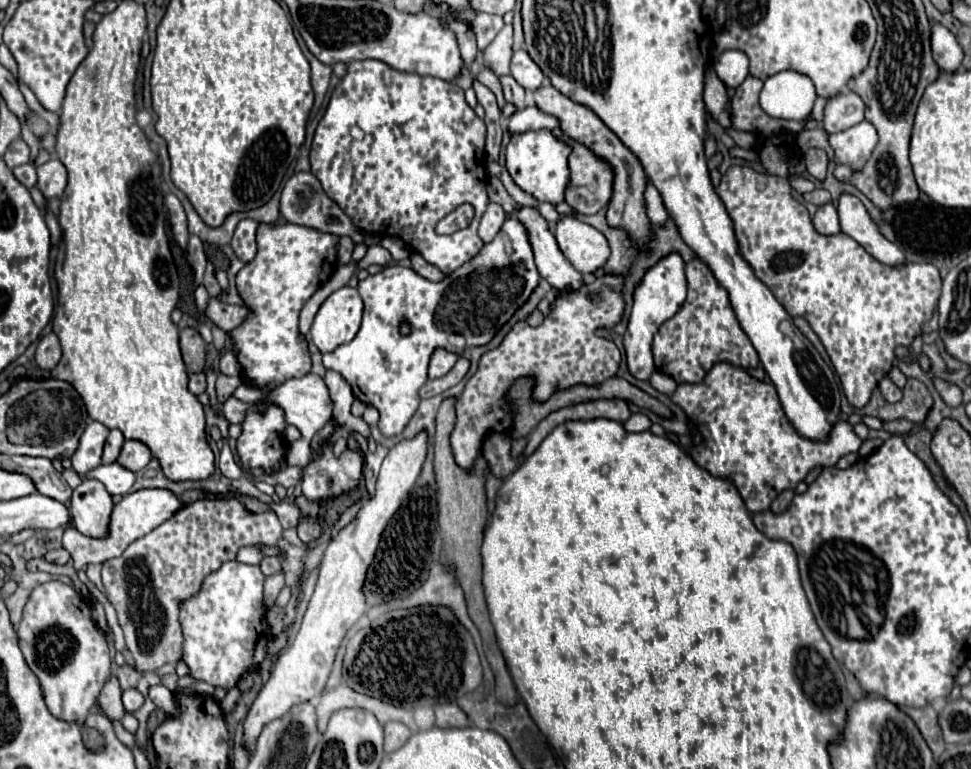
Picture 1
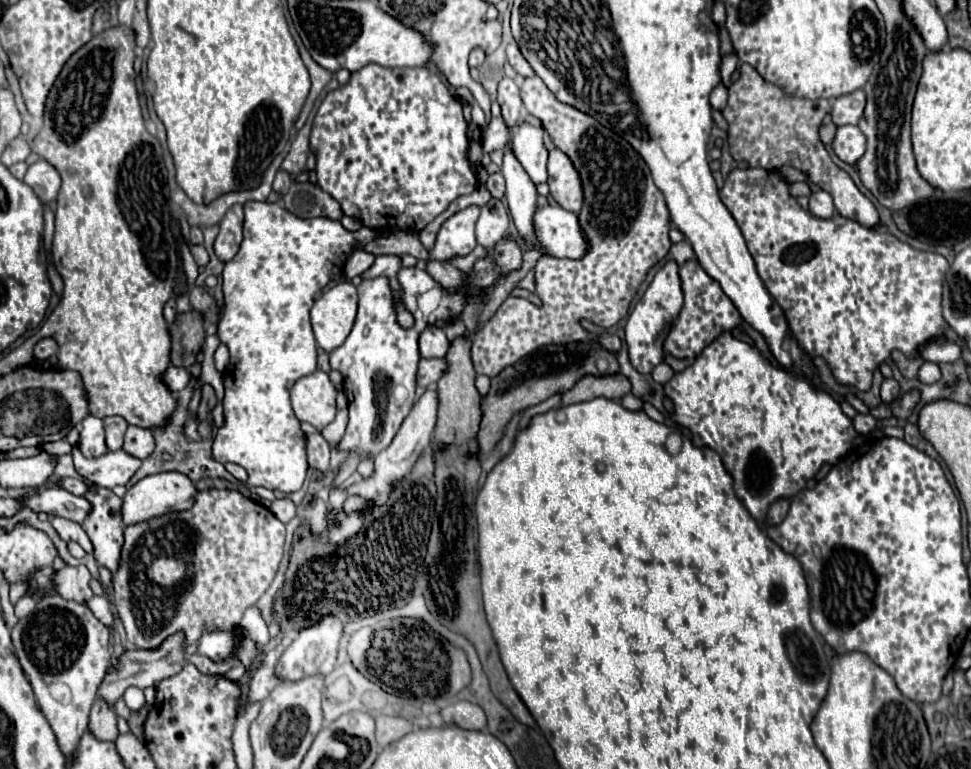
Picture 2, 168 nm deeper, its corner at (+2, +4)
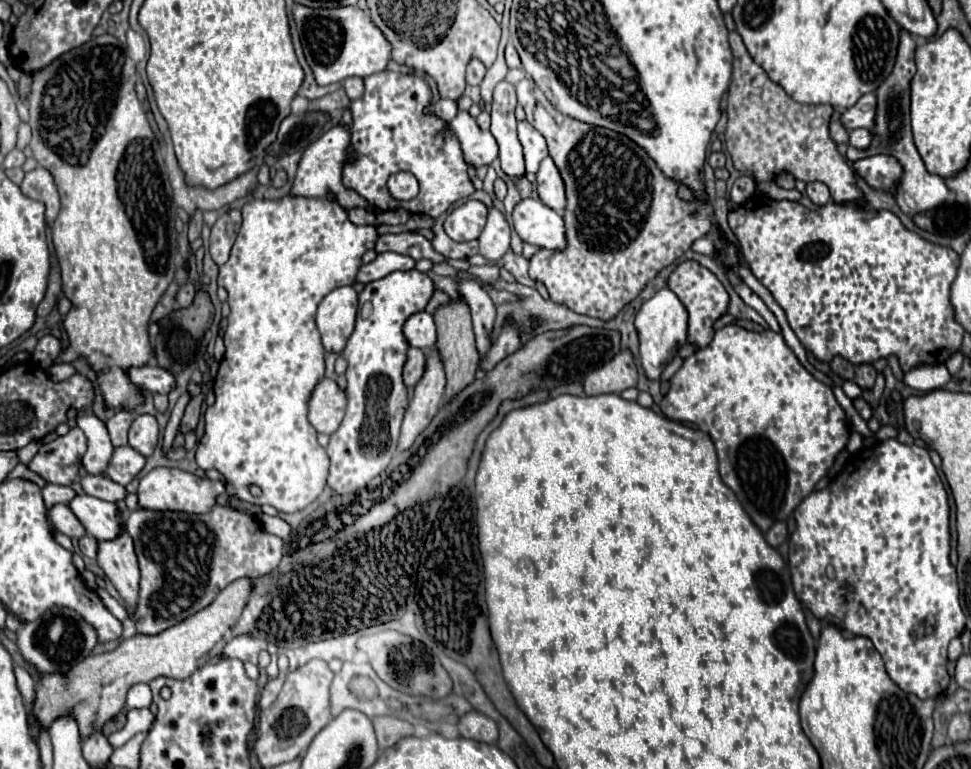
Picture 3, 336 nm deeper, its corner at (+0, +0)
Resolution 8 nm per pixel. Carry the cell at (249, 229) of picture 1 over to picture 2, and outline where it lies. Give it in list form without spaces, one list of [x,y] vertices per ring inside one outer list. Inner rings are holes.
[[[234,204],[220,222],[220,232],[214,240],[214,252],[222,262],[228,262],[236,256],[242,242],[242,224],[244,210],[240,204]]]

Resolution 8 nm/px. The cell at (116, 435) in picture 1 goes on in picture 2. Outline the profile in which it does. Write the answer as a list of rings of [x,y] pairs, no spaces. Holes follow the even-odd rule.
[[[108,416],[104,418],[104,426],[106,426],[106,446],[108,450],[120,450],[124,444],[124,434],[126,434],[126,420],[122,420],[122,416]]]

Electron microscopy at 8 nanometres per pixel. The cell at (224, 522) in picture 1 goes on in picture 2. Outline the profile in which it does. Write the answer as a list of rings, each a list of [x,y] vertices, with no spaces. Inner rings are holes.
[[[204,490],[198,494],[194,506],[190,510],[184,510],[184,512],[170,512],[170,514],[164,514],[164,516],[156,516],[154,520],[144,520],[142,524],[132,524],[130,528],[126,528],[124,532],[124,546],[122,546],[122,560],[120,560],[120,570],[112,576],[114,580],[114,606],[116,606],[116,612],[120,616],[120,620],[124,622],[124,628],[126,628],[126,634],[128,634],[128,640],[136,644],[136,648],[158,648],[162,644],[162,640],[178,630],[184,628],[186,632],[186,640],[188,644],[196,642],[198,636],[202,636],[202,632],[214,632],[214,628],[236,628],[242,620],[242,614],[248,606],[254,606],[258,602],[258,598],[266,592],[266,588],[272,584],[276,572],[278,572],[278,566],[280,566],[280,560],[282,560],[282,546],[284,546],[284,524],[270,512],[266,510],[262,504],[242,496],[240,492],[236,490]],[[178,544],[188,544],[186,548],[190,548],[188,552],[180,552],[180,546]]]

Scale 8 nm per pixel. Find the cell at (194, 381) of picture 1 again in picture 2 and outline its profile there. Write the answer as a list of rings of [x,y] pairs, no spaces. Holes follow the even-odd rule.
[[[168,366],[166,372],[162,374],[162,380],[164,380],[164,384],[168,386],[170,392],[178,392],[178,390],[182,390],[182,388],[188,386],[188,382],[190,382],[190,374],[188,374],[184,368]]]

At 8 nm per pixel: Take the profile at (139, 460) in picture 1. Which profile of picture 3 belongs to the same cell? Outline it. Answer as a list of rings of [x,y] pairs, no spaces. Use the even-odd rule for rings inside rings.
[[[142,414],[138,416],[132,426],[130,426],[130,434],[128,434],[128,444],[138,450],[142,456],[152,456],[156,444],[158,444],[158,422],[154,420],[154,416]]]

